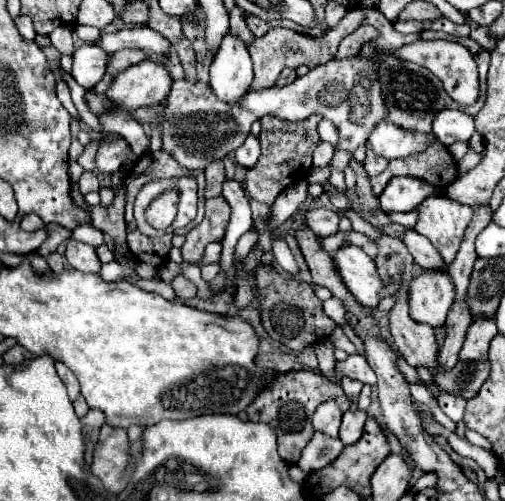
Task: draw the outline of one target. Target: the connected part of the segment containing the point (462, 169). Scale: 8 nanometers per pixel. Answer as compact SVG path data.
M469 146L469 150L467 150L465 158L463 158L463 160L459 160L459 176L461 176L461 174L465 174L467 170L475 168L475 166L479 164L479 160L481 160L481 154L477 154L477 152Z

